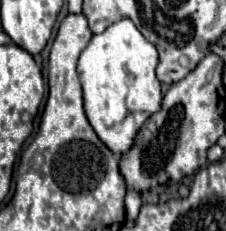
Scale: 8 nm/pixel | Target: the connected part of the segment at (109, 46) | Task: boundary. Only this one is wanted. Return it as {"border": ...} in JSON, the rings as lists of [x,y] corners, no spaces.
{"border":[[[122,18],[122,20],[118,20],[116,24],[110,24],[104,32],[100,32],[100,34],[94,34],[92,36],[92,40],[88,42],[88,46],[82,50],[82,54],[80,54],[80,60],[78,60],[78,76],[80,76],[80,82],[82,82],[82,90],[84,90],[84,110],[86,110],[86,116],[88,116],[88,122],[92,124],[92,128],[94,128],[94,132],[98,134],[98,138],[112,150],[112,152],[126,152],[130,146],[132,146],[132,142],[134,142],[134,138],[136,138],[136,134],[138,134],[138,130],[142,128],[142,124],[146,122],[146,118],[154,112],[154,110],[160,110],[160,102],[162,102],[162,90],[160,90],[160,82],[158,82],[158,78],[156,78],[156,66],[158,66],[158,50],[156,50],[156,46],[152,44],[152,42],[148,42],[142,34],[140,34],[140,30],[134,26],[134,22],[132,20],[128,20],[128,18]]]}

